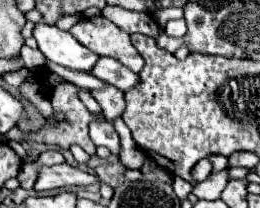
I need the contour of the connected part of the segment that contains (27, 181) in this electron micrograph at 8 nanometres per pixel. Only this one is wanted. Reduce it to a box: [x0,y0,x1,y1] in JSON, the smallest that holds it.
[19,162,39,188]

